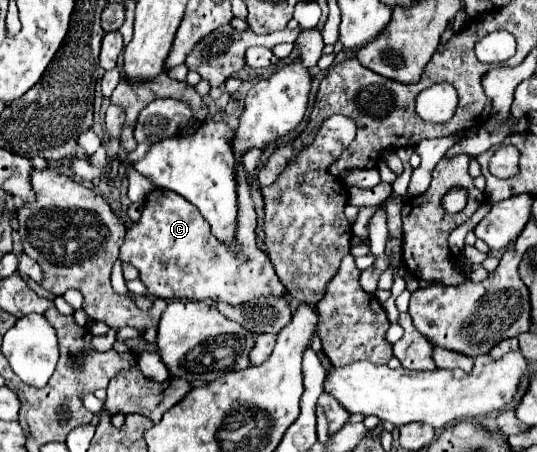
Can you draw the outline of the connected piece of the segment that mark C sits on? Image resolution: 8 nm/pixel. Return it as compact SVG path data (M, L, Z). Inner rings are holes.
M236 162L236 180L238 180L238 198L240 198L240 210L238 210L238 242L242 244L242 252L228 250L222 242L218 242L212 232L210 224L200 216L198 208L194 204L188 204L182 196L176 196L176 192L168 192L164 188L156 188L146 196L144 210L138 222L130 226L126 232L126 240L120 248L120 260L130 262L140 270L140 280L148 286L148 292L154 298L162 300L204 300L204 302L226 302L230 306L244 306L246 302L258 300L260 296L286 296L284 284L274 272L274 266L268 262L268 256L258 248L256 242L256 212L252 206L252 198L248 192L248 184L244 178L244 170L240 162Z

